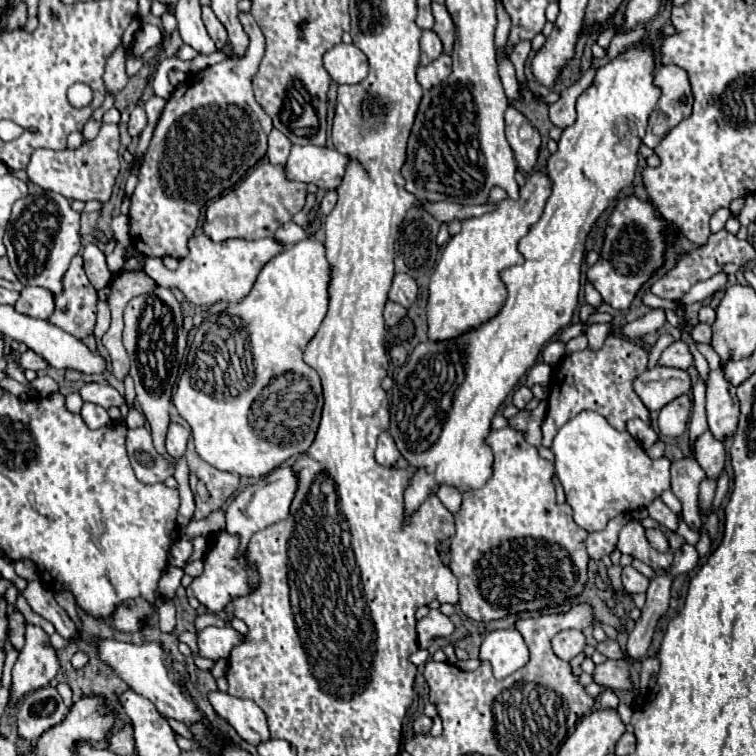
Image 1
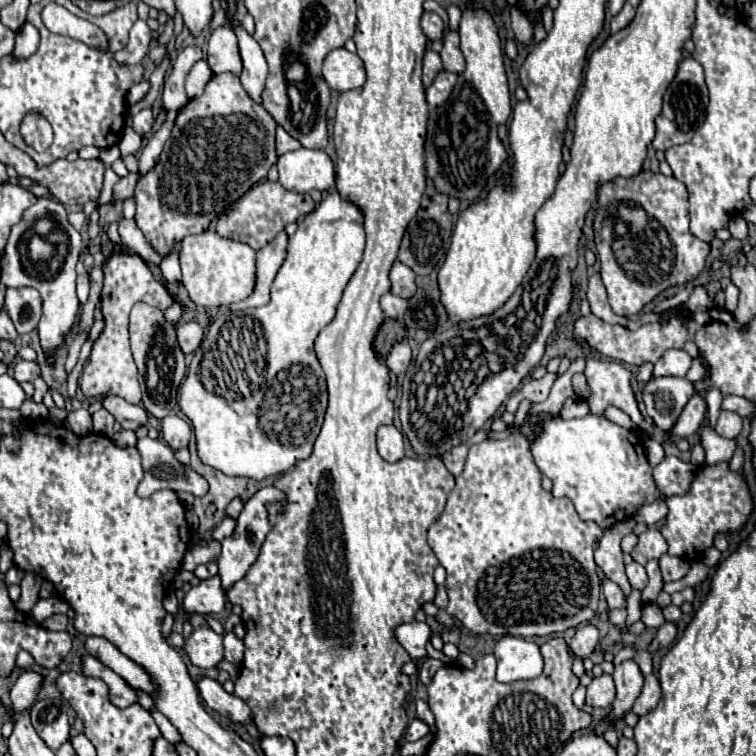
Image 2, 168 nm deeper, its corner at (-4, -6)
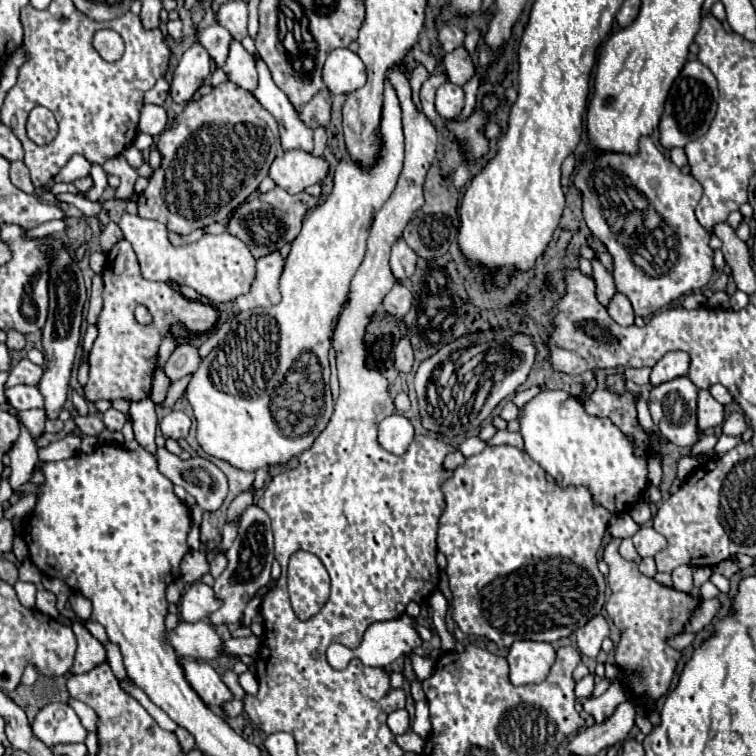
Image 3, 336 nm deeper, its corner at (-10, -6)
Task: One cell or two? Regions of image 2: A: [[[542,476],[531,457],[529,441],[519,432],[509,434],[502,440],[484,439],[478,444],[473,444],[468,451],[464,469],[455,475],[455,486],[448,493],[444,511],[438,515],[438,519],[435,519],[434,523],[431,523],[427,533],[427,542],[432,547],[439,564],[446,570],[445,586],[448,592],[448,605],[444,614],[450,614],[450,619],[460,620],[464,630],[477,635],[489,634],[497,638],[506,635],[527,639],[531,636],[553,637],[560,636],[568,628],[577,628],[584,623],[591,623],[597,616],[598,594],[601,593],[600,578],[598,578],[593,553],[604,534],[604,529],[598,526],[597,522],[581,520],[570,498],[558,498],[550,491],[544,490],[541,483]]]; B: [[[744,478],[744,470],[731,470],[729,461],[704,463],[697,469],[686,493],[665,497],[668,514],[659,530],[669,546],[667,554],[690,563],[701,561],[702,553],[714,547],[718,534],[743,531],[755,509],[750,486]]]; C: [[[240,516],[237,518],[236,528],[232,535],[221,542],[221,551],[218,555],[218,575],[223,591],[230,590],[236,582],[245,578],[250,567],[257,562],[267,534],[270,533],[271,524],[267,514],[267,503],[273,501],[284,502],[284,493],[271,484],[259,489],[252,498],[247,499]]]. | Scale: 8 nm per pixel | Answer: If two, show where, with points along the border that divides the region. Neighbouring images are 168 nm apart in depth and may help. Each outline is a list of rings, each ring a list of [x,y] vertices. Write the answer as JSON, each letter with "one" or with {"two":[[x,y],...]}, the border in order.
{"A":"one","B":"one","C":"one"}

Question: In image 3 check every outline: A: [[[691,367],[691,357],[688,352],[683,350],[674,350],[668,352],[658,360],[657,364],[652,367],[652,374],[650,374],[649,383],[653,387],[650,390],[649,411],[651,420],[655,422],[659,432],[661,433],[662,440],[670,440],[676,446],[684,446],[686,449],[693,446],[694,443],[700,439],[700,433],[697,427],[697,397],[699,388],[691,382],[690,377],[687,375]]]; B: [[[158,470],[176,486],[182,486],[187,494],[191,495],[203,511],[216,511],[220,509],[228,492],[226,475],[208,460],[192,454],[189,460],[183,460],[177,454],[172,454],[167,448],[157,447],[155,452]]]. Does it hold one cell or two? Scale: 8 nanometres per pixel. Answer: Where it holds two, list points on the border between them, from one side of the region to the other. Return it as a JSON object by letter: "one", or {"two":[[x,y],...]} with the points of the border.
{"A":{"two":[[687,375],[679,375],[652,386]]},"B":"one"}

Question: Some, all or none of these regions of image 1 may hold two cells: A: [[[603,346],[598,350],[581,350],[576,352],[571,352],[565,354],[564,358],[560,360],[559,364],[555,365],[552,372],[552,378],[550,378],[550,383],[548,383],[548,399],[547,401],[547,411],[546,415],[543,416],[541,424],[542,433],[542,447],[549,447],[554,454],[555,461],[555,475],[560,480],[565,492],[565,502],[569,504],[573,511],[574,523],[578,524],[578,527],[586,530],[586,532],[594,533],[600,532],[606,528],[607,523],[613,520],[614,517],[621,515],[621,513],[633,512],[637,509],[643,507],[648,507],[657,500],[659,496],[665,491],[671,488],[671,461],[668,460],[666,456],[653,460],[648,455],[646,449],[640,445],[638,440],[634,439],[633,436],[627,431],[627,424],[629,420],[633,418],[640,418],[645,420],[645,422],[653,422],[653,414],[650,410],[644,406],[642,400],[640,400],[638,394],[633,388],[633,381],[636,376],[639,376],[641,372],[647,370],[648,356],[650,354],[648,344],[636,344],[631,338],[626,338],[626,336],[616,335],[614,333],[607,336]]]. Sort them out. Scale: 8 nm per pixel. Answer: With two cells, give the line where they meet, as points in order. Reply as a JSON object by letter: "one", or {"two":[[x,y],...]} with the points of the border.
{"A":{"two":[[626,431],[616,429],[596,411],[583,410],[569,419],[557,431],[549,447]]}}

